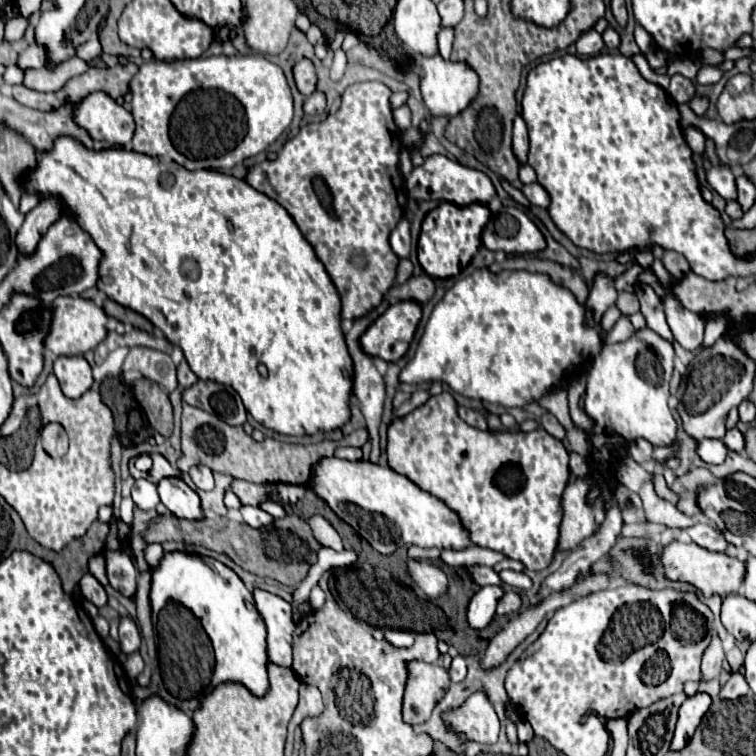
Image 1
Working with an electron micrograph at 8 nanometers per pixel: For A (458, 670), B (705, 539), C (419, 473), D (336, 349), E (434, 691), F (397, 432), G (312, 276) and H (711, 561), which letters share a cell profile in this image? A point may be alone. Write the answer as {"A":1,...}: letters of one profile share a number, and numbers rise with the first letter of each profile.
{"A":1,"B":2,"C":3,"D":4,"E":5,"F":3,"G":4,"H":6}

